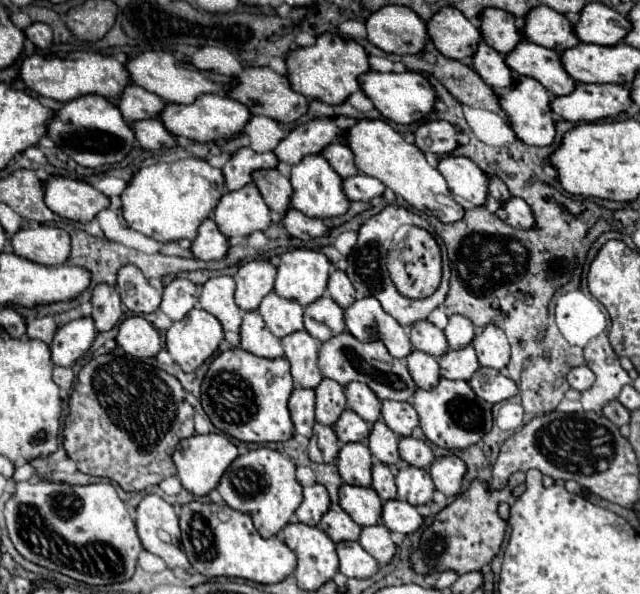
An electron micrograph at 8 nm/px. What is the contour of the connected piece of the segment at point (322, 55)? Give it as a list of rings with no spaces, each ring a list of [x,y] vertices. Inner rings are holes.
[[[330,32],[318,36],[316,44],[310,48],[292,50],[286,58],[286,64],[288,64],[286,76],[296,92],[304,94],[308,100],[316,98],[332,106],[346,102],[350,94],[360,90],[358,76],[370,70],[368,54],[356,40],[340,36],[340,34],[330,34]]]

